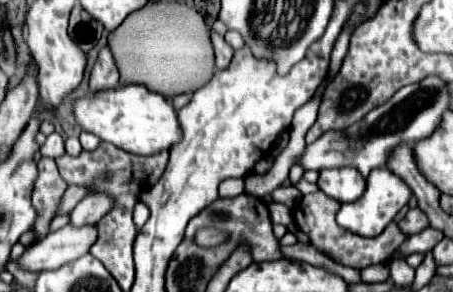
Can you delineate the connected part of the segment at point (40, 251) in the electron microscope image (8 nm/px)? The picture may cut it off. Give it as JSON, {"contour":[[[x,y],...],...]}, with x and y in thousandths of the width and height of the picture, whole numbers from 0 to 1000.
{"contour":[[[148,767],[143,781],[113,795],[95,822],[82,822],[68,842],[60,842],[38,897],[42,918],[60,932],[121,925],[192,870],[201,829],[210,829],[210,774],[161,781]]]}

